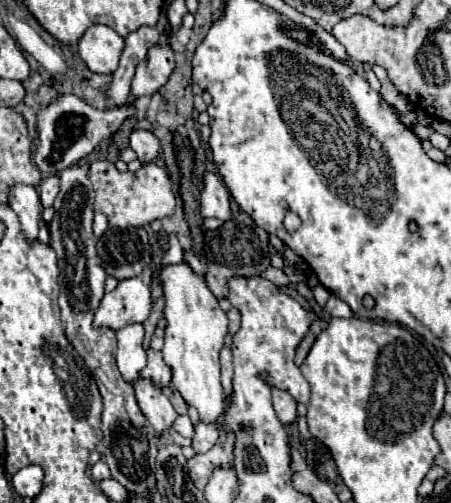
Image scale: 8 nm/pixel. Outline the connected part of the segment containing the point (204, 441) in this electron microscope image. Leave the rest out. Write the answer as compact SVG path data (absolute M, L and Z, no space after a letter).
M199 423L195 427L195 435L193 435L193 449L195 449L195 453L209 451L217 443L217 439L219 439L219 433L217 433L215 425Z

